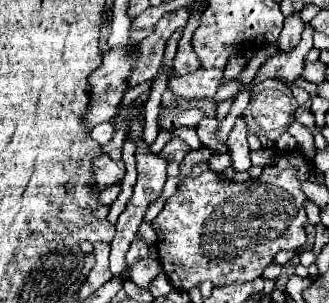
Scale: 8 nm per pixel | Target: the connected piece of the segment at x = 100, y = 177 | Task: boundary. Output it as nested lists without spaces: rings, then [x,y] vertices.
[[[101,153],[95,157],[93,161],[93,183],[91,189],[95,191],[103,191],[111,185],[119,185],[125,177],[125,165],[123,161],[115,161],[111,159],[107,153]]]

